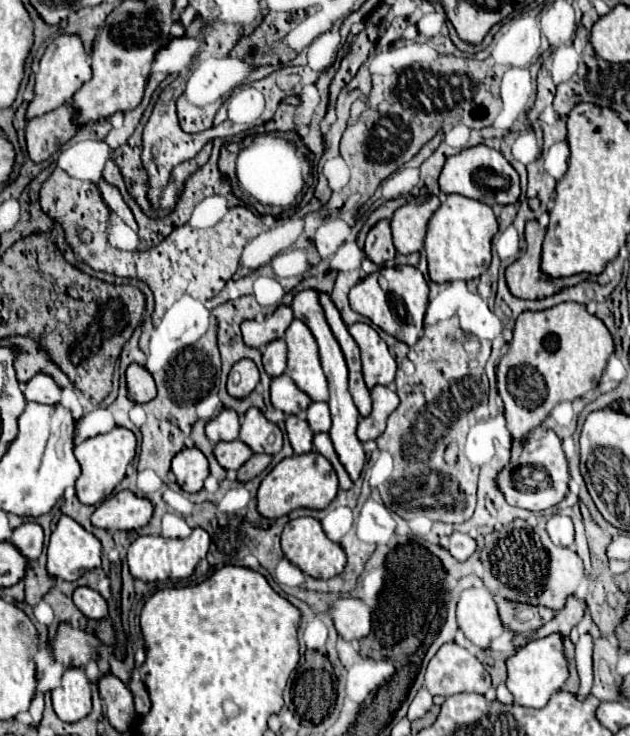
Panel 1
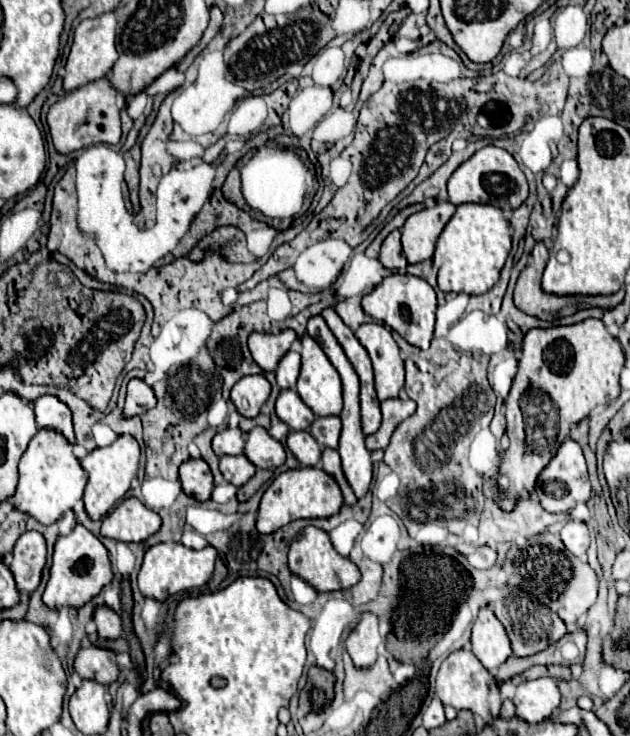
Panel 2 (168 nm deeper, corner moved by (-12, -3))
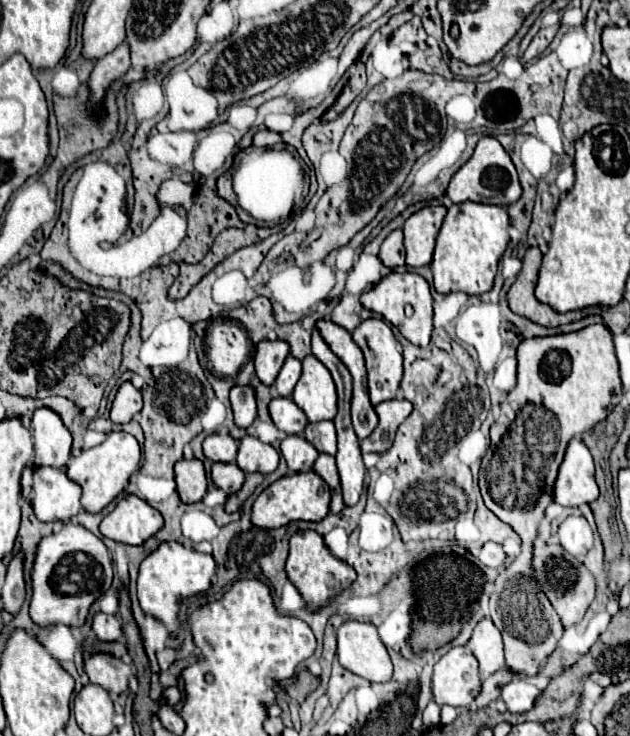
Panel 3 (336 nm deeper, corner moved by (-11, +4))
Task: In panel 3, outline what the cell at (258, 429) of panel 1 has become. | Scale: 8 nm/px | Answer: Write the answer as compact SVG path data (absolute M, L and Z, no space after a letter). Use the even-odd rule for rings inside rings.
M247 434L245 438L239 440L239 454L237 454L237 464L245 472L261 472L269 474L277 468L279 464L279 452L271 446L261 442L257 436Z

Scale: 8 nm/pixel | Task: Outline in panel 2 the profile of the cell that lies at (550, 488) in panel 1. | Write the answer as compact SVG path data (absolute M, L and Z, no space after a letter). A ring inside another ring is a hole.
M572 439L564 441L564 445L558 449L556 457L548 463L548 467L542 471L542 475L538 477L538 485L536 485L536 495L542 503L542 507L550 513L566 513L572 507L576 507L576 503L586 503L590 499L590 479L588 479L588 471L586 471L586 459L584 453L580 449L580 445Z

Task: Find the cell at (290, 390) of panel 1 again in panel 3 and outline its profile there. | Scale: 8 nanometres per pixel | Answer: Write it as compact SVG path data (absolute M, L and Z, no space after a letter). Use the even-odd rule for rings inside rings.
M273 398L269 402L269 414L275 422L275 426L287 434L303 434L307 426L307 416L291 398Z

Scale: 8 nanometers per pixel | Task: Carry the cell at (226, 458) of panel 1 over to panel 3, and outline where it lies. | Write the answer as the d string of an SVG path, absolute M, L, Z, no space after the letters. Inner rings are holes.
M215 462L211 468L211 476L215 486L219 486L221 490L225 490L227 494L235 494L243 482L245 482L245 472L239 470L239 466L235 466L235 462Z

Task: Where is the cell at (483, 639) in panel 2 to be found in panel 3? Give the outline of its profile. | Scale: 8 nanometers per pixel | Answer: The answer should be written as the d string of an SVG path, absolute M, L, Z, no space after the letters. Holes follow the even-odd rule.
M483 618L475 626L473 636L469 640L469 646L471 646L473 654L475 654L475 658L479 660L479 672L481 672L481 678L483 680L487 676L491 676L493 672L505 668L501 632L491 622L491 618Z

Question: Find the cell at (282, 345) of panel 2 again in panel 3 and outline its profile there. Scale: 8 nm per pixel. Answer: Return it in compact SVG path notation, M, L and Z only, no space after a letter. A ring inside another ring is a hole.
M261 340L255 352L255 372L263 384L273 384L277 372L281 370L289 346L283 340Z

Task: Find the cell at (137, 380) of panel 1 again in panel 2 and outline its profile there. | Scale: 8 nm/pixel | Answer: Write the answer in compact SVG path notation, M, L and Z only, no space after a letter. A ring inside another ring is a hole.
M132 379L128 383L128 391L126 391L126 403L124 403L124 411L122 415L126 419L130 417L136 417L136 415L142 415L146 413L148 409L152 409L156 405L156 397L152 393L152 389L140 381L140 379Z

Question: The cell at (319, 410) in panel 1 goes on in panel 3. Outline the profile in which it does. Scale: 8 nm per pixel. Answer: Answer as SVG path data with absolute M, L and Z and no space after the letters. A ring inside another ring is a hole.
M331 420L307 424L305 438L319 452L325 452L325 454L333 454L335 456L335 452L337 452L337 436L335 436L335 424Z

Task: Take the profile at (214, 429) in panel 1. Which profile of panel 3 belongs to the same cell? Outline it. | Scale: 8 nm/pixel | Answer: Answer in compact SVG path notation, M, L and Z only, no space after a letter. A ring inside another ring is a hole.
M215 432L205 438L203 452L211 462L233 462L237 454L237 442L227 432Z

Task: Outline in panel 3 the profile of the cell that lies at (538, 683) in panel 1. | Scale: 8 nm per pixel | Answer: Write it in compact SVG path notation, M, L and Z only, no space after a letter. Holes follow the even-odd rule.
M511 680L509 684L503 686L501 698L507 704L507 710L513 714L523 714L529 712L531 706L535 706L541 690L533 684L525 684L521 680Z

